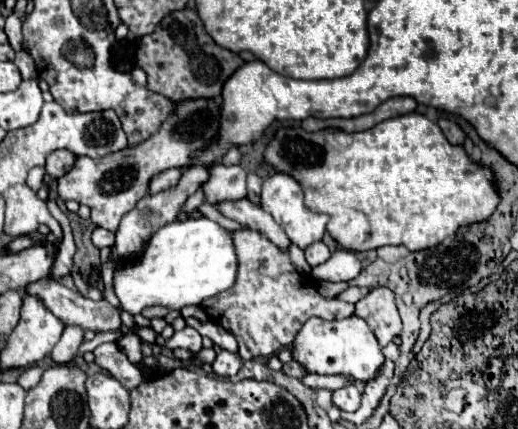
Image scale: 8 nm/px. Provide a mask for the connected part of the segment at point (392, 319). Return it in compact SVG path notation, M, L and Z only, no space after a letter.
M375 287L361 301L357 301L355 315L367 321L381 347L401 333L401 317L395 305L395 295L387 287Z

